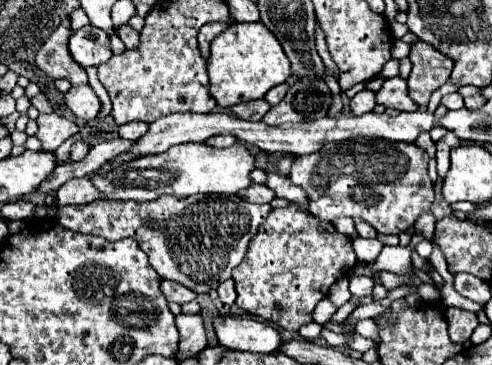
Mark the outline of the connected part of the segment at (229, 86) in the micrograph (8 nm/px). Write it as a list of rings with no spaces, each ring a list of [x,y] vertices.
[[[263,22],[253,24],[233,24],[221,32],[211,42],[211,56],[207,60],[209,72],[209,94],[223,108],[251,102],[263,98],[273,86],[285,82],[291,76],[289,60],[275,40],[275,36],[265,28]]]

